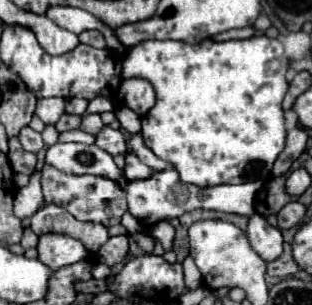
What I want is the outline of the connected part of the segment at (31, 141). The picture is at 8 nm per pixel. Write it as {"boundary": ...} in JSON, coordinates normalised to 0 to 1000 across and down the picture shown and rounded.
{"boundary":[[[74,416],[67,436],[61,436],[61,462],[74,475],[80,495],[99,495],[99,502],[119,502],[138,489],[138,456],[131,456],[131,436],[106,430],[99,416]]]}

